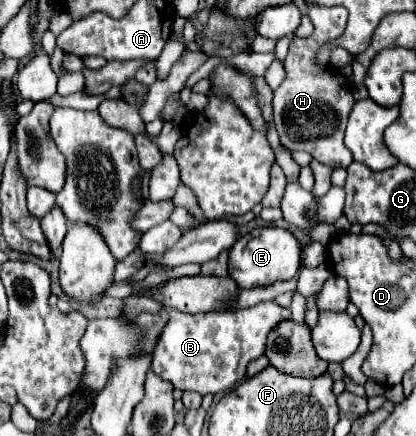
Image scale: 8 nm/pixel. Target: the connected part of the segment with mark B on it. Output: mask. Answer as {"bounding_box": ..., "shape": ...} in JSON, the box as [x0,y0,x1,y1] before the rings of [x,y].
{"bounding_box":[151,300,291,396],"shape":[[[273,300],[243,310],[209,314],[183,314],[179,310],[171,310],[169,322],[155,346],[151,370],[161,378],[171,380],[179,390],[193,390],[201,396],[227,392],[245,376],[247,364],[265,354],[269,332],[285,320],[291,320],[291,310]]]}

